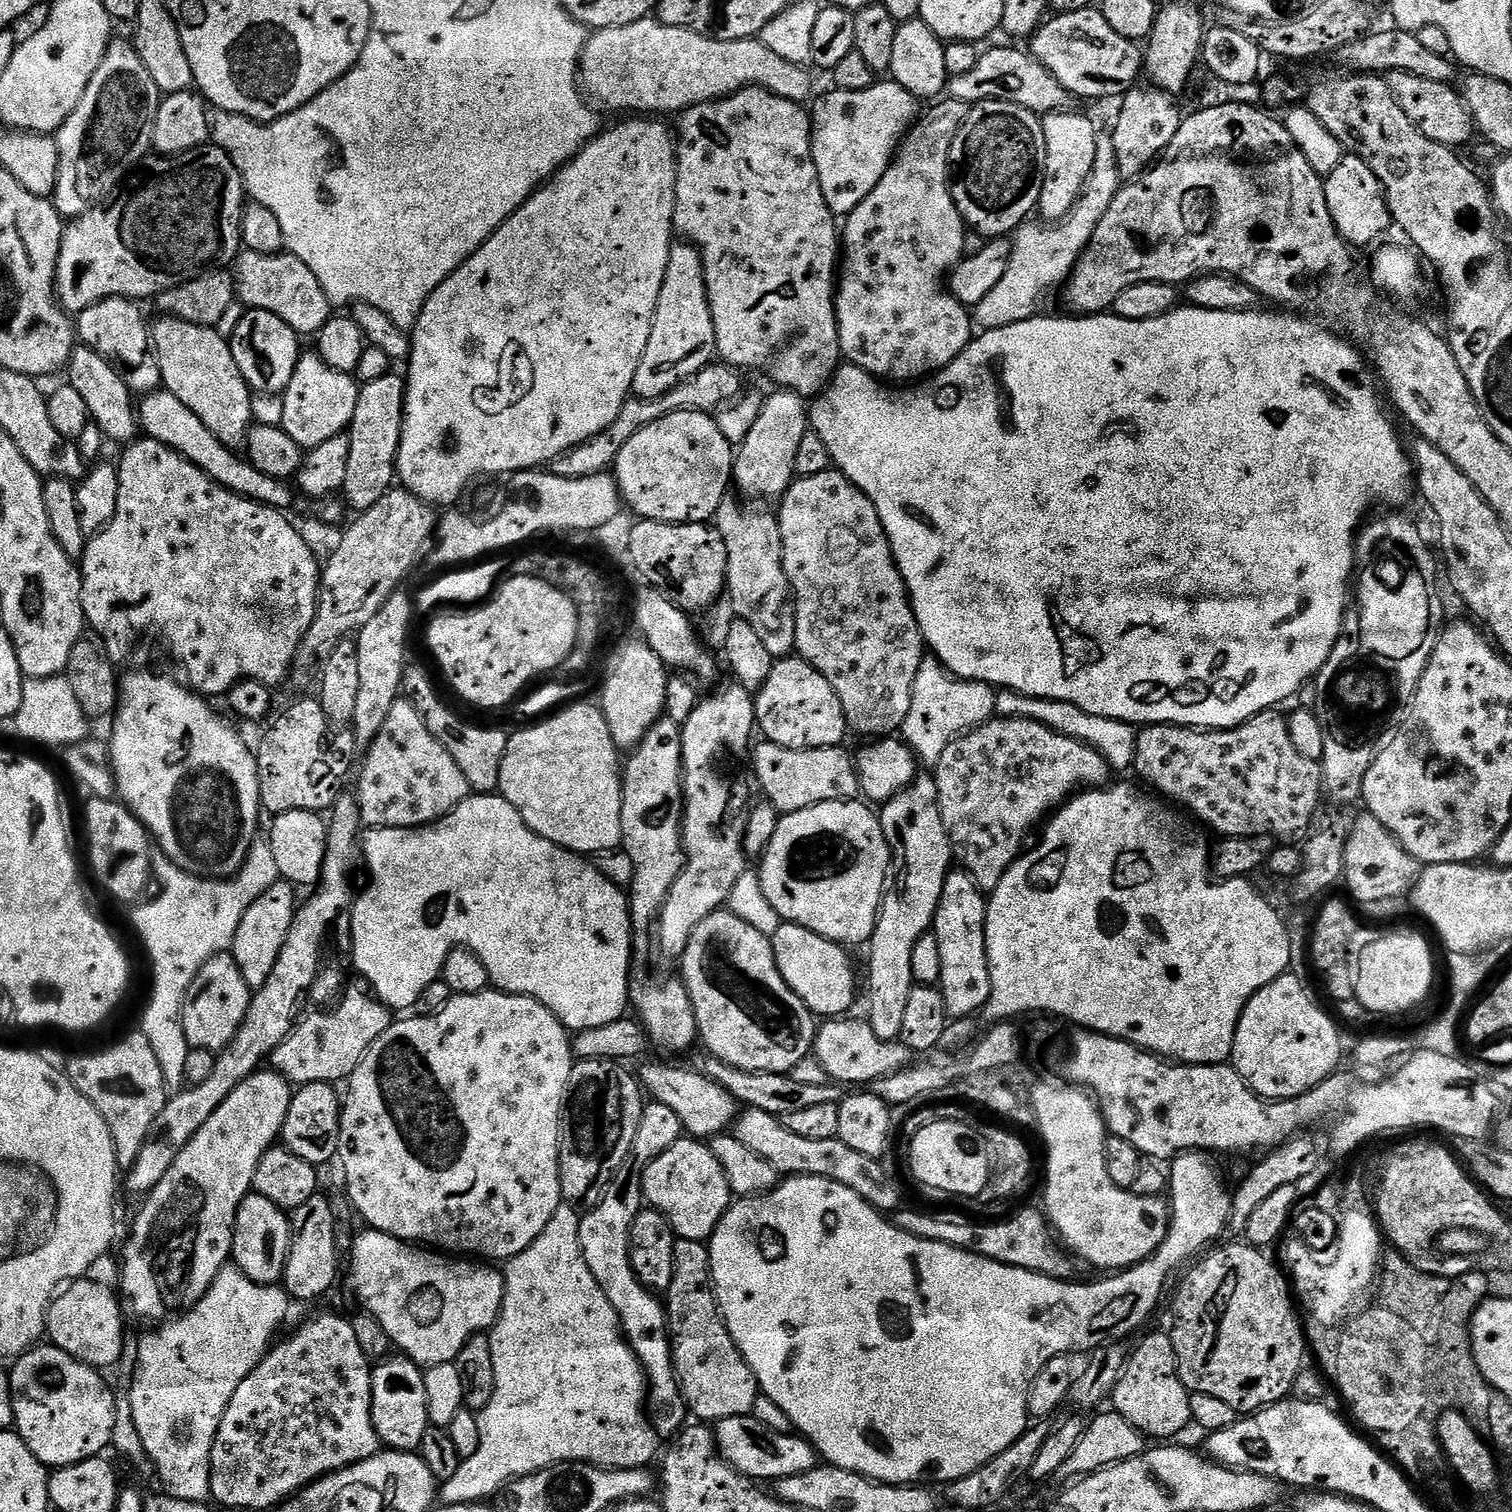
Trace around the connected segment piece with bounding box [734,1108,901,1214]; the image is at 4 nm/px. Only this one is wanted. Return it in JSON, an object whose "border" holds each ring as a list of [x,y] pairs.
{"border":[[[744,1108],[737,1115],[734,1134],[742,1146],[754,1150],[758,1158],[766,1158],[766,1162],[770,1162],[770,1166],[774,1166],[781,1177],[821,1176],[833,1180],[854,1190],[854,1194],[884,1214],[895,1213],[901,1207],[900,1188],[888,1177],[887,1170],[880,1165],[883,1163],[877,1157],[858,1154],[858,1150],[846,1146],[846,1142],[839,1138],[822,1142],[817,1142],[814,1138],[802,1138],[799,1134],[786,1130],[781,1117],[771,1116],[766,1114],[766,1110],[757,1108]]]}

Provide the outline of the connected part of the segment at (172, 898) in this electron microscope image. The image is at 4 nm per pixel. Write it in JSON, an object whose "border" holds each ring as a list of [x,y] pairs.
{"border":[[[257,838],[252,844],[251,852],[235,877],[223,880],[190,874],[163,854],[155,857],[154,880],[157,885],[160,883],[160,896],[153,900],[145,899],[135,909],[137,912],[132,916],[132,924],[152,963],[152,993],[144,1008],[142,1031],[150,1042],[150,1050],[154,1050],[154,1058],[158,1058],[158,1066],[162,1066],[162,1078],[169,1093],[175,1094],[185,1087],[189,1047],[182,1017],[184,999],[198,970],[202,970],[210,958],[231,949],[242,914],[246,914],[246,910],[250,910],[250,906],[254,906],[254,902],[279,879],[280,871],[274,863],[274,854],[264,838]]]}

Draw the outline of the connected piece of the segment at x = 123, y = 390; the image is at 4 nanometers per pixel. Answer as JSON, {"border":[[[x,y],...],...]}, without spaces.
{"border":[[[77,346],[66,369],[66,382],[78,390],[78,395],[86,401],[91,423],[97,424],[109,441],[117,440],[120,446],[127,446],[141,435],[134,393],[128,389],[126,382],[122,382],[118,370],[114,370],[114,366],[102,358],[102,354],[93,348]]]}

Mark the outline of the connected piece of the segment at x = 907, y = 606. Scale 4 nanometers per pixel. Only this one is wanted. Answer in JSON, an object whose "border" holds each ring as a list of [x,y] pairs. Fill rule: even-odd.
{"border":[[[838,470],[793,479],[779,504],[778,519],[782,530],[784,573],[790,582],[792,595],[796,602],[796,617],[798,618],[796,652],[799,659],[814,666],[814,670],[818,670],[818,674],[822,674],[822,678],[826,678],[826,682],[834,686],[834,694],[838,694],[838,702],[842,702],[842,714],[853,733],[856,731],[860,736],[870,736],[866,738],[895,737],[904,727],[906,714],[910,714],[914,678],[918,678],[918,666],[925,658],[926,645],[912,609],[912,600],[908,597],[908,588],[904,585],[902,574],[894,562],[894,554],[890,550],[890,542],[882,526],[882,518],[878,518],[878,510],[874,510],[874,502],[870,502],[870,498],[866,498],[866,494],[862,494],[862,490],[858,490],[858,486],[850,483]]]}

